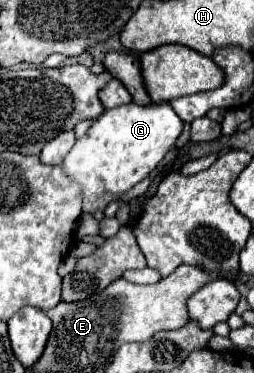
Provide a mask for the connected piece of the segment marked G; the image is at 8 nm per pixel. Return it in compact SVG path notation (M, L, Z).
M136 103L106 109L88 133L74 143L66 155L64 173L82 187L84 213L104 211L108 203L118 201L136 183L146 179L150 171L162 161L166 151L174 147L182 133L182 121L168 103L140 107Z

